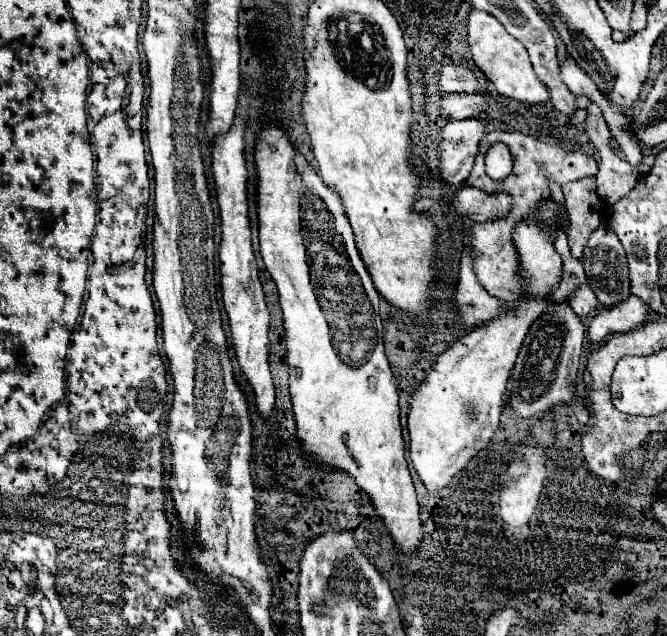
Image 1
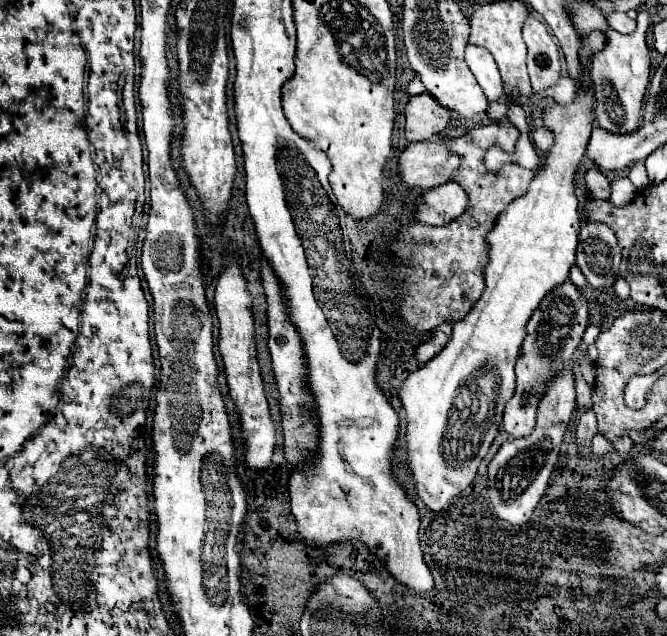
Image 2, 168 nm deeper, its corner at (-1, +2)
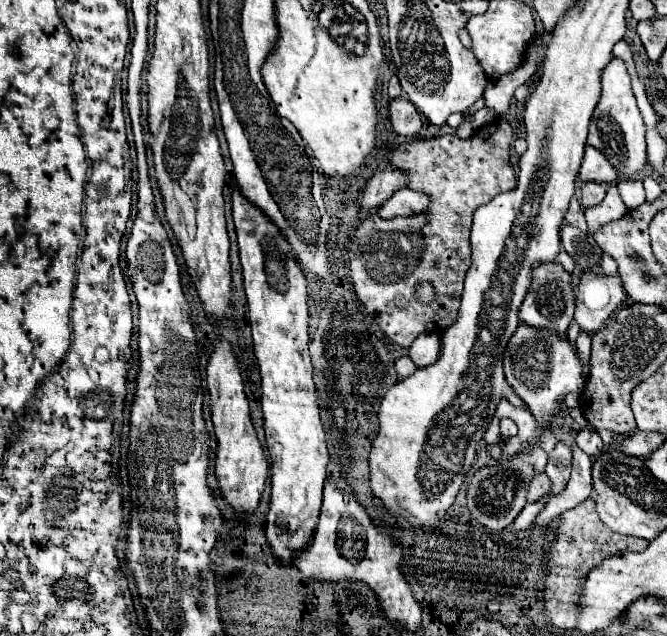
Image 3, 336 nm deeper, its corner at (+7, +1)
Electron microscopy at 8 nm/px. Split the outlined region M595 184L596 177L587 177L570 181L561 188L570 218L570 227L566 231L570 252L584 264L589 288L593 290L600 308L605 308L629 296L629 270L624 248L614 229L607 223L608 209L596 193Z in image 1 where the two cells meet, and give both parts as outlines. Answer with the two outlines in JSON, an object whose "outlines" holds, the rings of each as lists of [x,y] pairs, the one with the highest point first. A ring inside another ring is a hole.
{"outlines":[[[[587,177],[561,185],[570,218],[567,241],[572,256],[580,261],[590,233],[608,217],[608,209],[596,193],[595,184],[596,177]]],[[[607,221],[600,223],[600,226],[590,233],[584,246],[581,263],[584,264],[589,288],[593,290],[600,308],[612,307],[629,296],[629,270],[626,254],[616,232]]]]}

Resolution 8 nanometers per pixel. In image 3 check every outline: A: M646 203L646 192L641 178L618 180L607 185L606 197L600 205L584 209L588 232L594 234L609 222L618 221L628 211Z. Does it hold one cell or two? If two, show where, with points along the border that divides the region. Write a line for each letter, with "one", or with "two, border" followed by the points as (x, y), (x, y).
A: two, border (615, 183), (620, 199), (628, 210)

